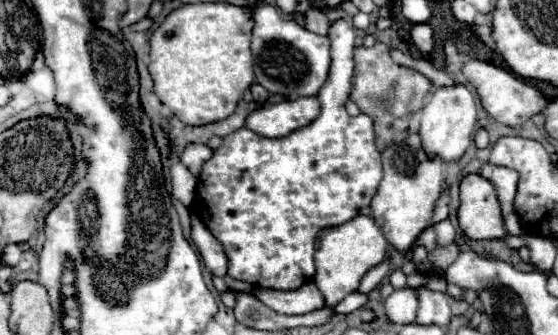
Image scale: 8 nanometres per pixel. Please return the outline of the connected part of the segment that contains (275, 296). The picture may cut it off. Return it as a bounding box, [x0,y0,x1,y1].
[251,281,325,315]

